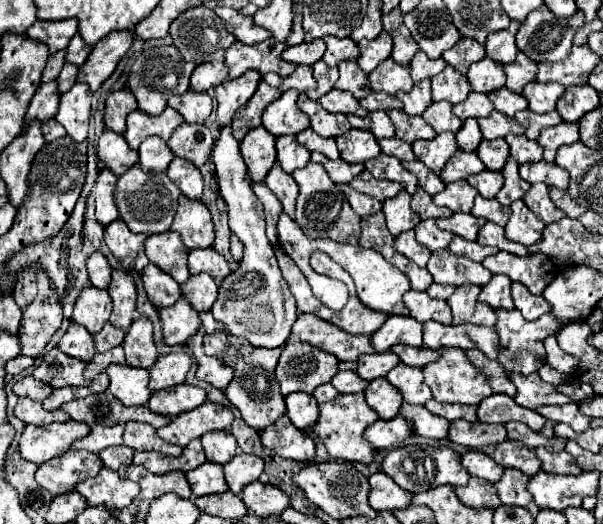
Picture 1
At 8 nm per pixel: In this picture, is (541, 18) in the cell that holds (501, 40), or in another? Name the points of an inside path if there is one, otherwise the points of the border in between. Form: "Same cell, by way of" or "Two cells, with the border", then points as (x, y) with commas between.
Two cells, with the border (519, 51), (515, 42), (515, 38), (516, 33), (520, 28), (521, 22)

